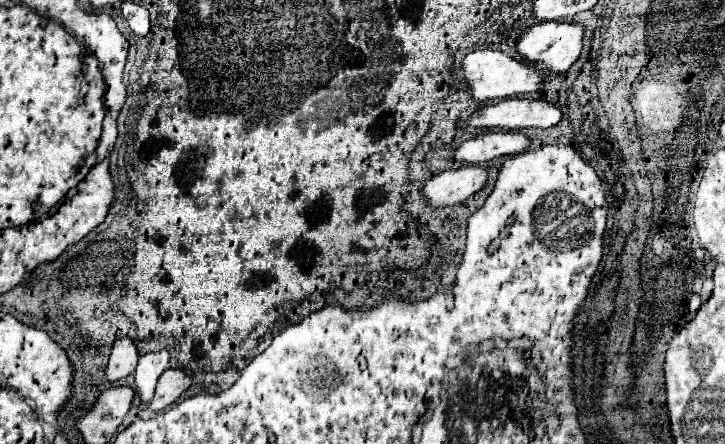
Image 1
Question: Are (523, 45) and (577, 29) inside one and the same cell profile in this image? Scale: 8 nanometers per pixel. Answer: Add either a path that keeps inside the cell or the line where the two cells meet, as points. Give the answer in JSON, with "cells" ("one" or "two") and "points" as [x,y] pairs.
{"cells":"one","points":[[541,41]]}

